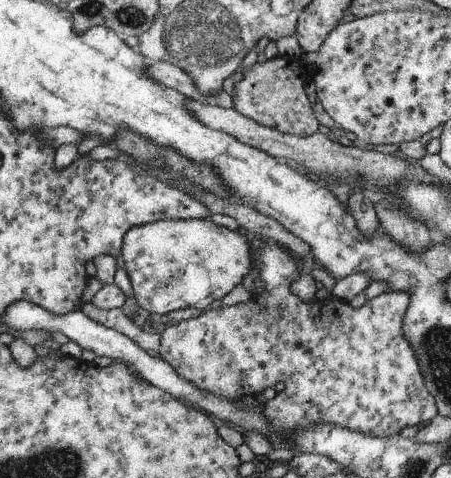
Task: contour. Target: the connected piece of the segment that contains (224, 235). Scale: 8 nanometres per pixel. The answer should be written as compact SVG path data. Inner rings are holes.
M166 219L130 227L122 239L119 260L131 283L135 303L149 314L161 316L188 307L203 310L213 300L222 299L251 272L253 264L249 252L249 244L243 236L211 220Z

